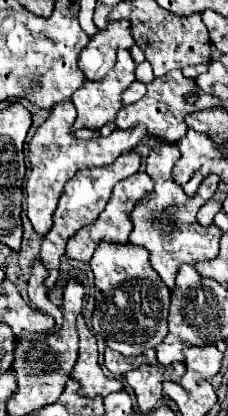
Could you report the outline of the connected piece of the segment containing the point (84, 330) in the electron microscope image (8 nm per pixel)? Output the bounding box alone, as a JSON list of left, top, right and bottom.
[70,316,122,398]

